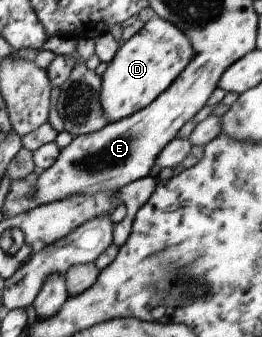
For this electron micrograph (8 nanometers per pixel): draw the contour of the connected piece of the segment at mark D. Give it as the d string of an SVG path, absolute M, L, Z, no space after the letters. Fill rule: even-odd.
M157 17L144 23L138 32L118 46L100 75L98 100L104 119L116 122L148 106L178 77L192 55L193 50L178 27Z

